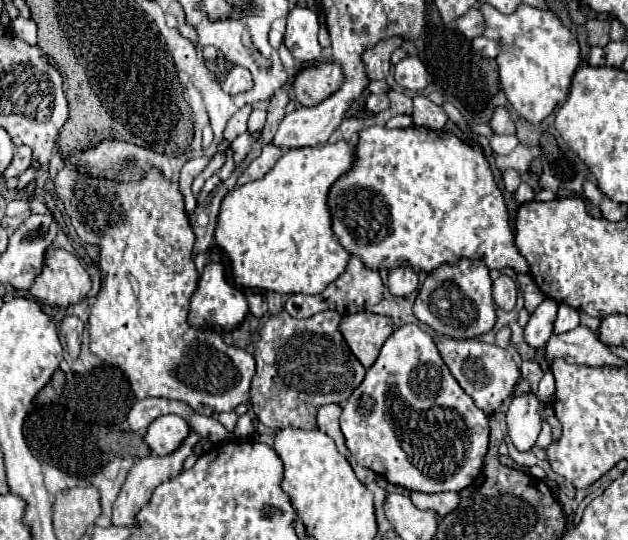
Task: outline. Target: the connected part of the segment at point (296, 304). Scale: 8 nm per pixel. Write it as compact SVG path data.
M352 257L344 269L344 273L332 281L322 293L316 293L316 295L302 295L302 293L296 293L296 295L290 295L288 301L286 301L286 311L296 317L296 319L306 319L306 317L312 317L320 311L326 311L326 309L334 309L336 313L340 313L342 317L344 315L350 315L350 313L360 313L360 311L366 311L368 307L376 305L380 299L382 299L382 279L376 271L370 271L362 265L362 261L358 261L356 257Z

